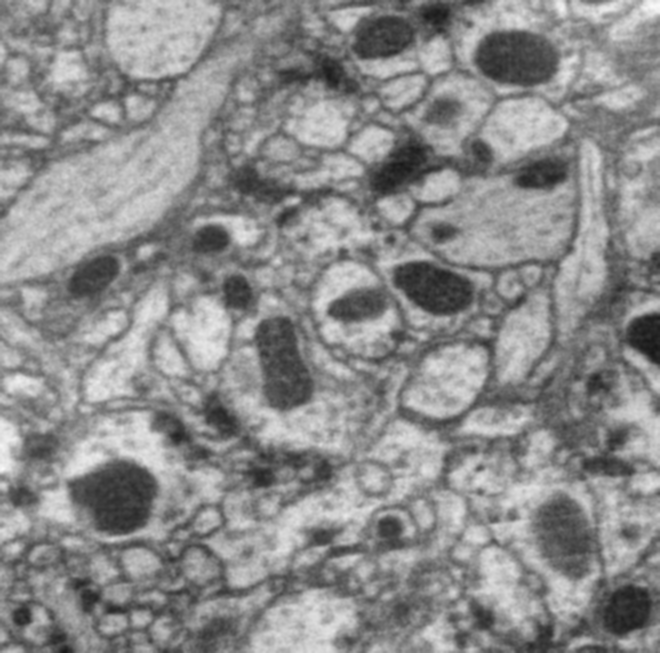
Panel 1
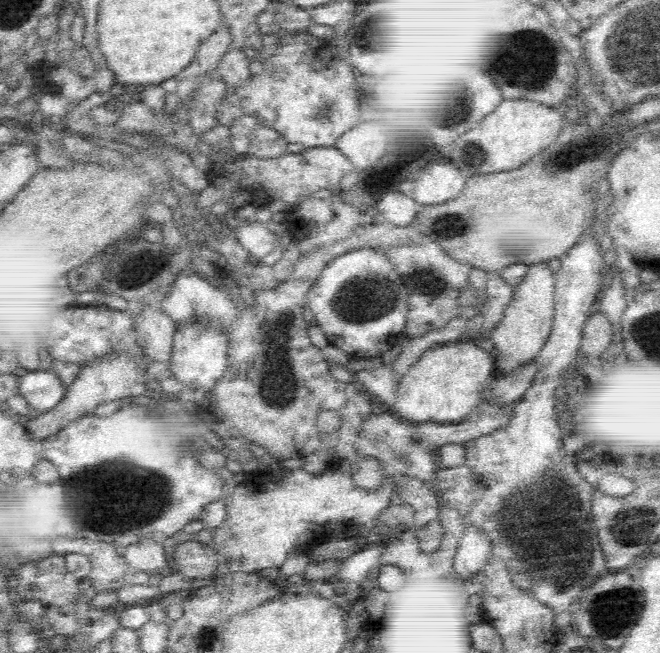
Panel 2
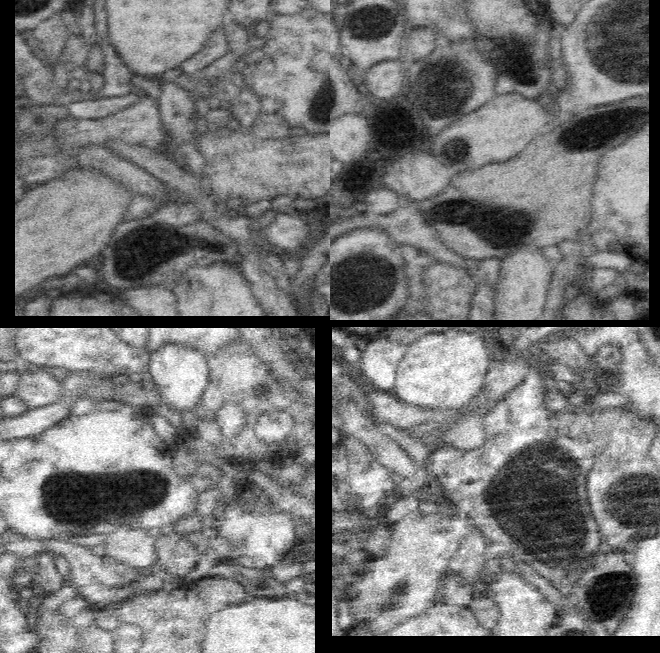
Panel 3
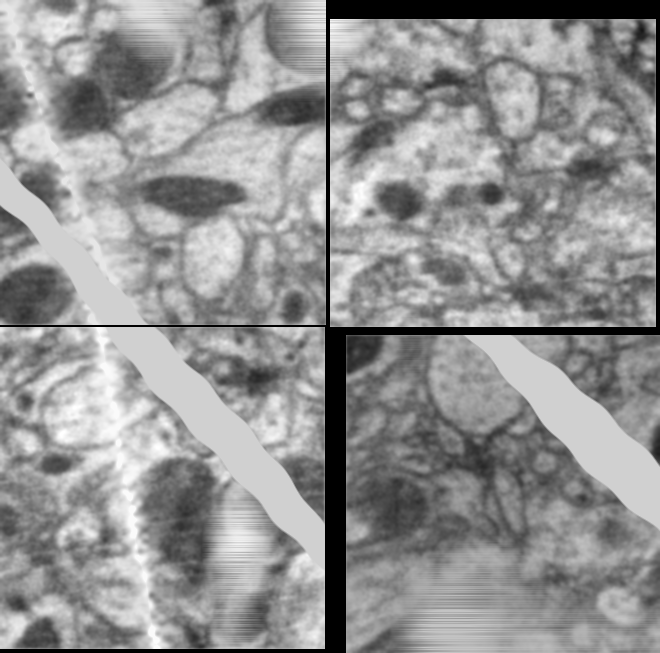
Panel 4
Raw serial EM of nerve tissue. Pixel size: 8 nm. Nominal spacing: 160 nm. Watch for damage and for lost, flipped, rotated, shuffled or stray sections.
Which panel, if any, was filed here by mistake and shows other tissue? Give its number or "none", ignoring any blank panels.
none

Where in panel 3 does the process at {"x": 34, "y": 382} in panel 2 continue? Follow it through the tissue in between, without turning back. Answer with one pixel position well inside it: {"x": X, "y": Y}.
{"x": 38, "y": 390}

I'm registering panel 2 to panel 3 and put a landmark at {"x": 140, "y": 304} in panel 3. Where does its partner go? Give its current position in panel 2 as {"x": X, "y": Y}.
{"x": 126, "y": 315}

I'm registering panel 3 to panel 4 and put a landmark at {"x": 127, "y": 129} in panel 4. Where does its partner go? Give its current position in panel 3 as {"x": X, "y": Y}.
{"x": 440, "y": 145}

